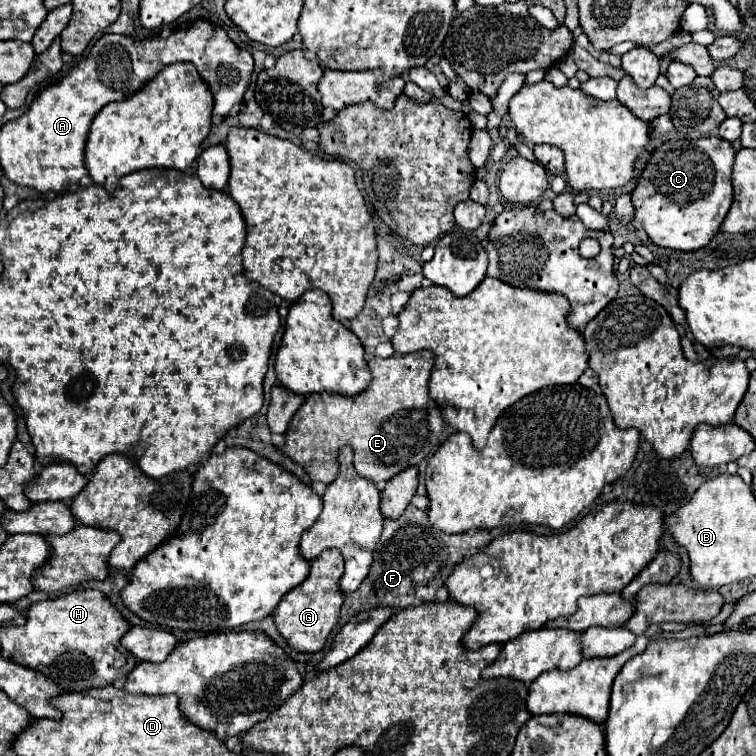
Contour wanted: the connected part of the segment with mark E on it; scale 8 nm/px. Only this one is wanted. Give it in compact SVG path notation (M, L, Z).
M419 351L387 359L373 357L369 367L373 379L357 397L309 395L293 415L285 433L285 445L279 451L301 465L311 481L329 485L335 479L337 451L343 445L353 447L355 471L375 485L389 481L403 469L419 465L429 453L437 451L443 419L427 391L433 353Z

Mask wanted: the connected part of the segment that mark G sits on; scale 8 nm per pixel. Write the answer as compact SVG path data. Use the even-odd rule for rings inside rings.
M337 549L323 551L317 559L311 561L311 571L307 579L291 589L281 603L273 611L273 621L277 625L279 635L299 653L317 653L323 649L325 641L329 639L337 619L339 607L343 603L343 593L339 591L339 577L343 575L343 557Z

